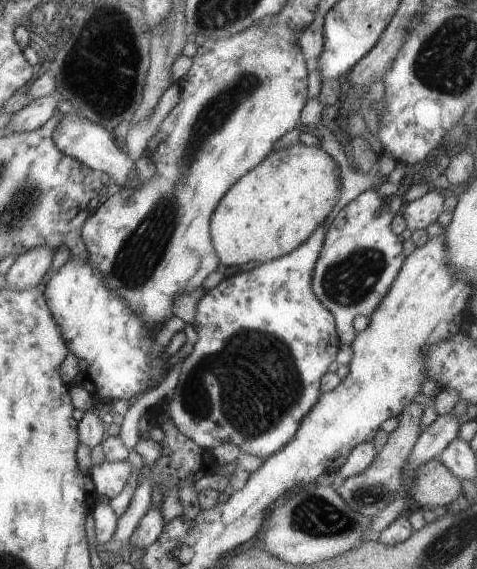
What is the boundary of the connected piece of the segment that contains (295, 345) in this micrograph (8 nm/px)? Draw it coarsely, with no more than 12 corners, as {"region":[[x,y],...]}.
{"region":[[325,227],[223,278],[166,412],[211,452],[294,439],[341,346]]}

